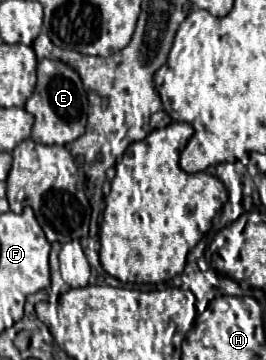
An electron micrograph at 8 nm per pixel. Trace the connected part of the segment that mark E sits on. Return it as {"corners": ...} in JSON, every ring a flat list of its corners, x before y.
{"corners":[[42,59,38,63,38,83,32,97,26,101,24,109,34,115,34,127,32,127,34,143,68,145,74,139,78,139,86,129,86,113,88,113,86,91,82,87,78,73,62,61]]}

